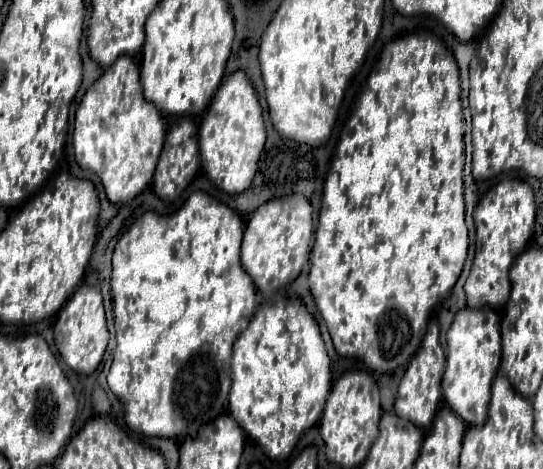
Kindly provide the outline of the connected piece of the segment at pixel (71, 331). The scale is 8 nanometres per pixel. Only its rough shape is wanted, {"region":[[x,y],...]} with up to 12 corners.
{"region":[[80,285],[54,325],[74,371],[98,369],[108,345],[102,293]]}

